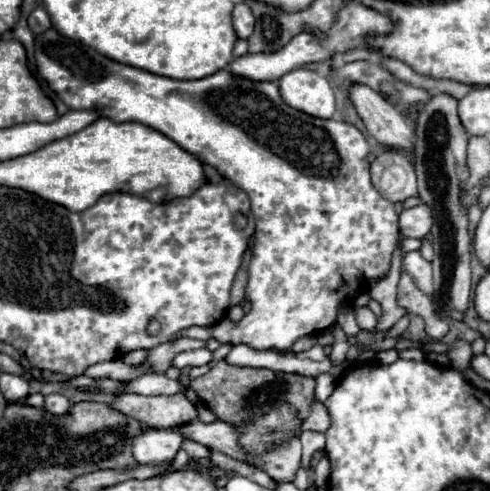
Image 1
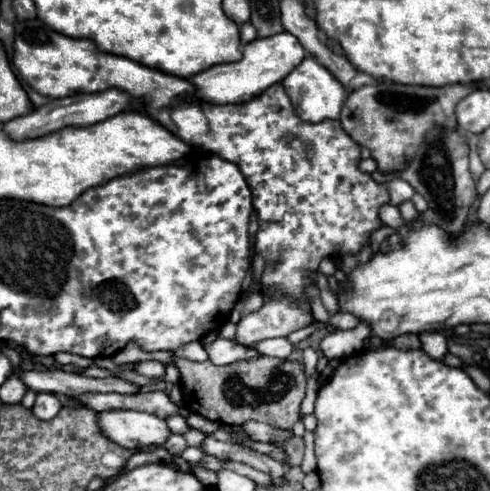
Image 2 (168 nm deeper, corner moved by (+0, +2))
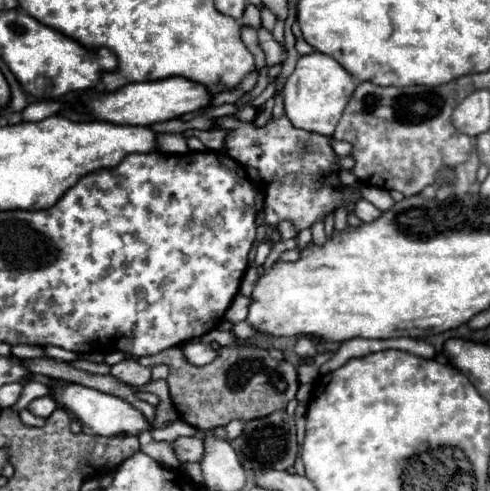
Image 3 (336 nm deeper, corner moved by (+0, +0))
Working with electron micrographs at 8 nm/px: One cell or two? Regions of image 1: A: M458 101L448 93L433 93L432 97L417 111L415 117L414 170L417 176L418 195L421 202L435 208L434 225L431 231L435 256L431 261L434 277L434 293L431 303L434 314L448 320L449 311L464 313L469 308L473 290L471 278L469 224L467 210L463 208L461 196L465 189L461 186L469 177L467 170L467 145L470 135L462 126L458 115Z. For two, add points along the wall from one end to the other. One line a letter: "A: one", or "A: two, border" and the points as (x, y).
A: one

